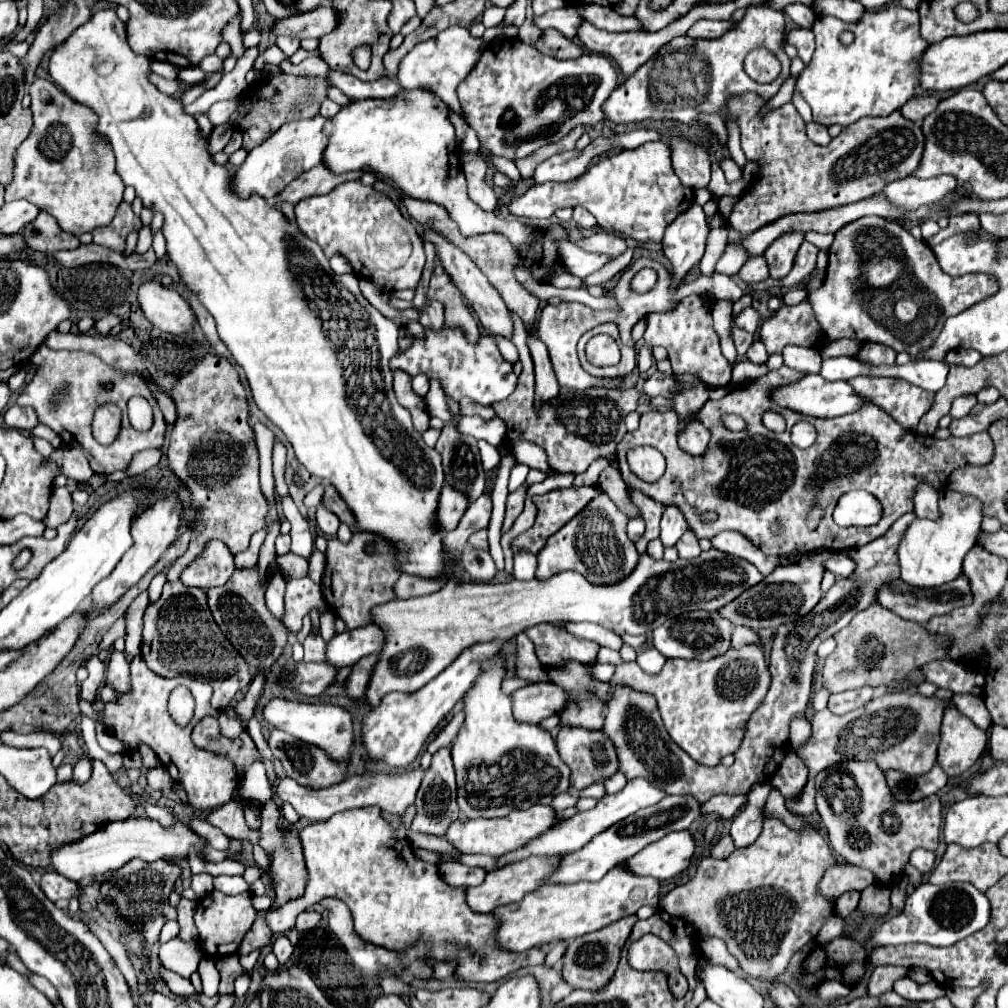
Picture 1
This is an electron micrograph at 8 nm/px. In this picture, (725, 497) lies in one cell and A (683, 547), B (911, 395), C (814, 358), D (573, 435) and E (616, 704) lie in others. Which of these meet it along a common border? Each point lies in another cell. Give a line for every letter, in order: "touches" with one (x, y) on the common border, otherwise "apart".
A: touches (693, 533)
B: touches (897, 422)
C: touches (794, 369)
D: touches (616, 450)
E: touches (883, 534)

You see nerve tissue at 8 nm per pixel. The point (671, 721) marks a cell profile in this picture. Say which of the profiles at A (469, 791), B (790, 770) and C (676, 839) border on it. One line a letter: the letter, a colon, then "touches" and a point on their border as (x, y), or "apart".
A: apart
B: apart
C: apart

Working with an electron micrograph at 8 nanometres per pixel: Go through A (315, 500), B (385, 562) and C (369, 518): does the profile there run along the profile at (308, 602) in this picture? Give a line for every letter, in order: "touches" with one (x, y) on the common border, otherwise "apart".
A: apart
B: touches (324, 597)
C: apart

